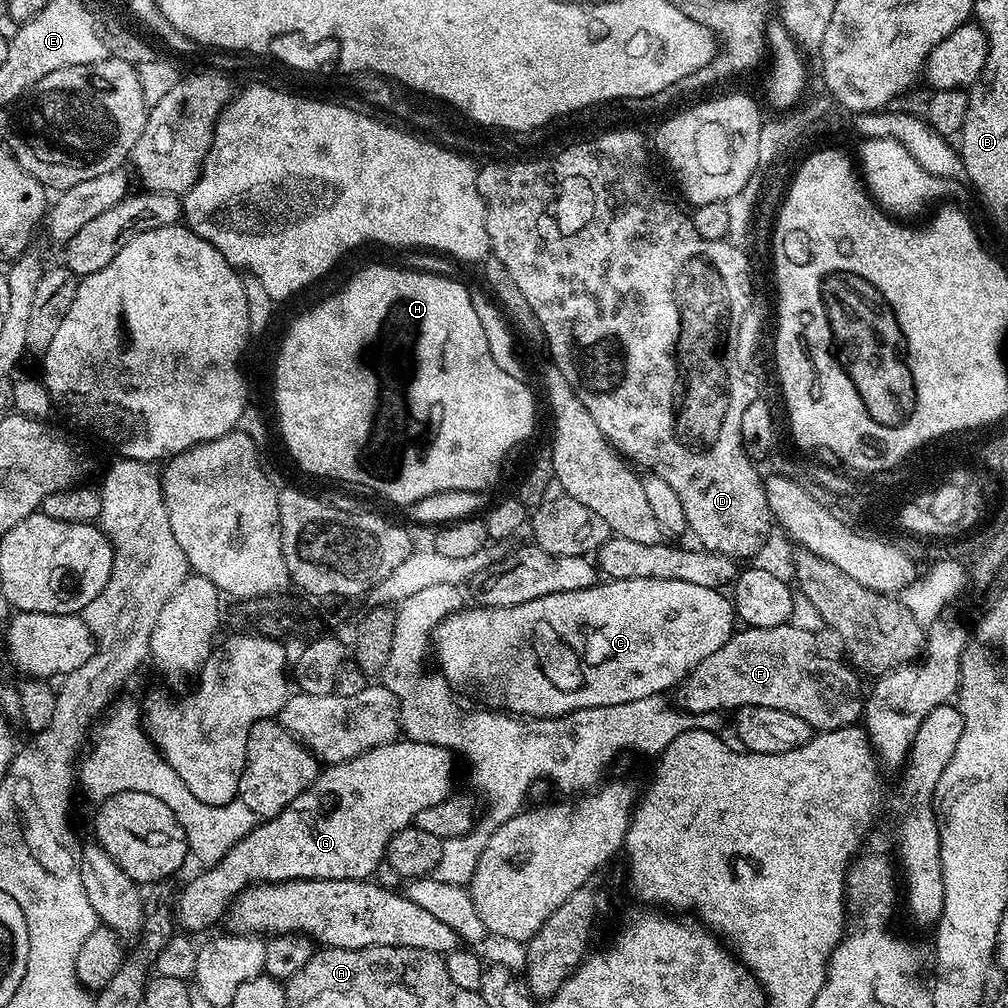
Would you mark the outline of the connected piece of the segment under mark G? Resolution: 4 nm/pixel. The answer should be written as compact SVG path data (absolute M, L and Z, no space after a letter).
M405 738L397 739L390 744L380 744L376 748L371 748L368 752L358 754L354 758L344 760L340 764L334 764L325 767L320 775L316 777L304 793L298 798L294 798L294 802L290 802L290 806L286 806L286 810L282 810L278 815L271 817L267 822L259 823L251 833L242 840L242 842L232 848L230 854L226 858L219 861L217 864L205 867L201 876L196 876L184 889L180 892L180 912L178 908L178 920L189 928L187 931L200 932L203 928L208 928L211 924L216 924L225 919L226 913L236 895L243 892L245 888L254 884L282 884L286 880L367 880L376 871L376 867L385 859L388 851L388 844L394 838L396 832L401 832L406 827L409 827L415 821L416 816L422 810L426 810L426 806L434 806L448 799L453 795L452 788L452 759L453 753L449 749L438 745L428 745L422 742L407 740Z

